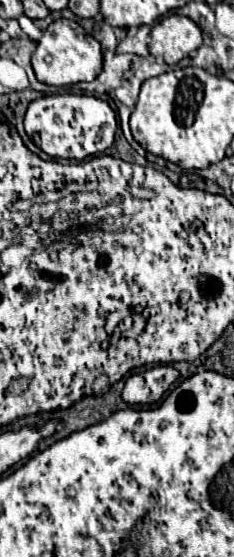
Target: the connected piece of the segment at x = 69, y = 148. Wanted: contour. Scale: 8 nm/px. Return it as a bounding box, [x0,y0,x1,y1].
[25,94,117,160]

